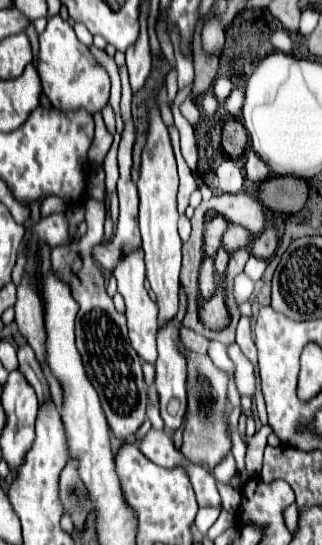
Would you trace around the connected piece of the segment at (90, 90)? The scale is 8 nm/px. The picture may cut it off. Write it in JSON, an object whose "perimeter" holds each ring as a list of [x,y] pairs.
{"perimeter":[[[60,16],[48,20],[46,30],[40,34],[38,50],[38,72],[42,78],[42,88],[52,106],[60,110],[84,108],[90,114],[100,112],[110,98],[110,78],[104,66],[92,56],[92,52],[78,42],[72,26]]]}

